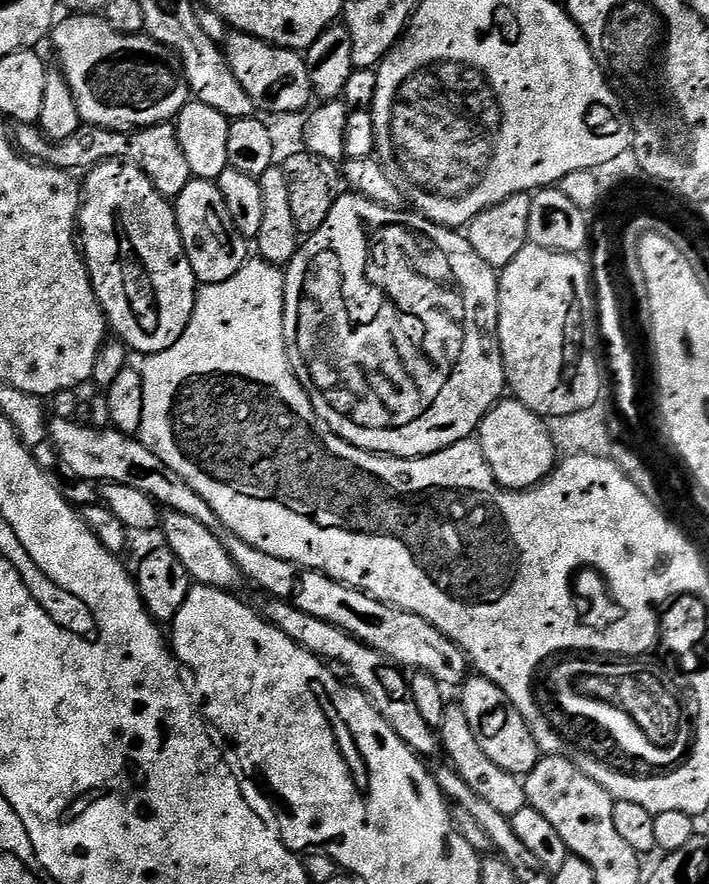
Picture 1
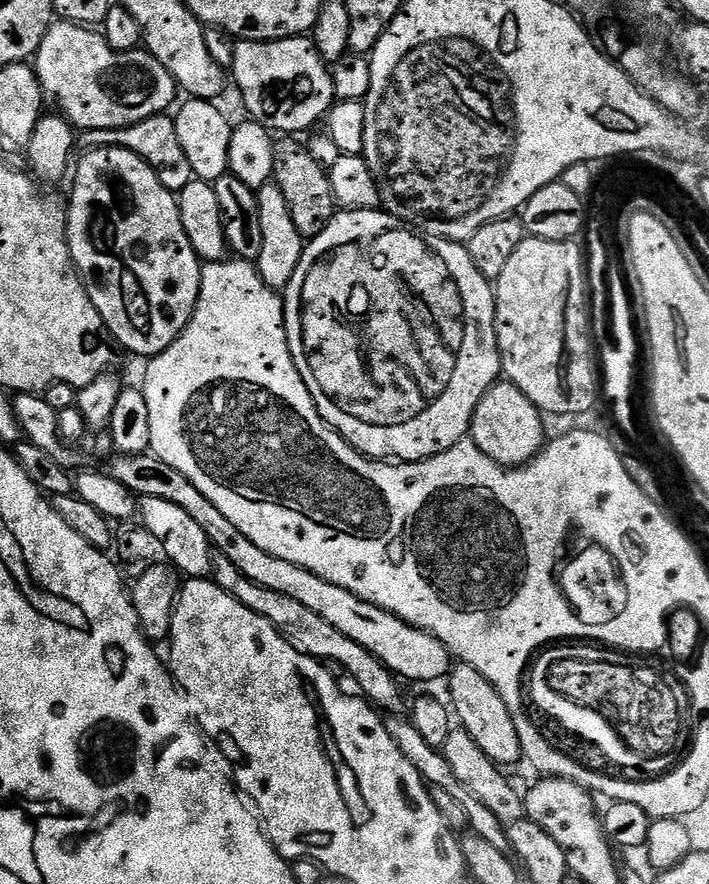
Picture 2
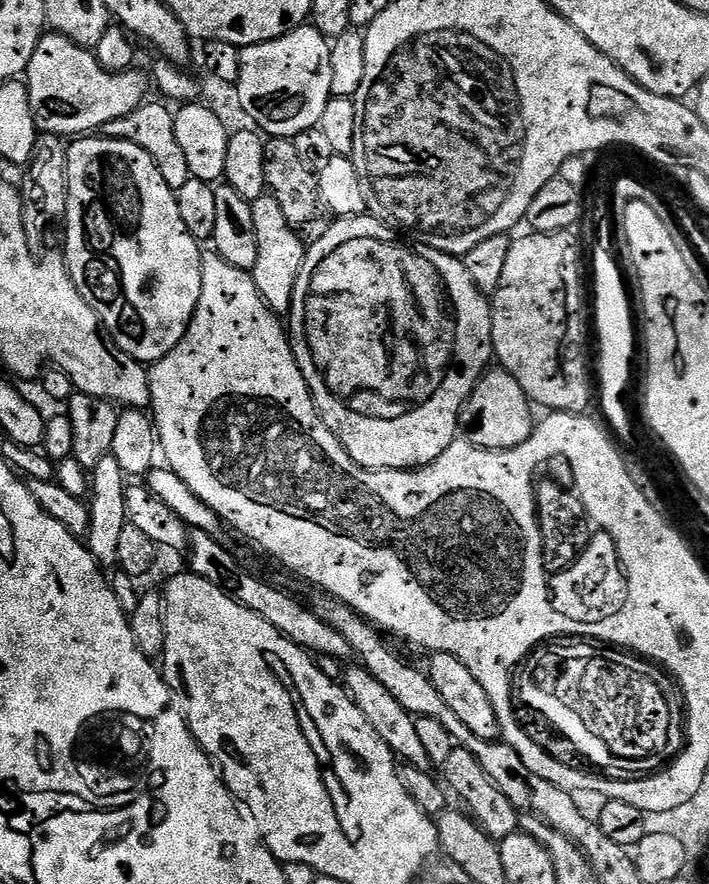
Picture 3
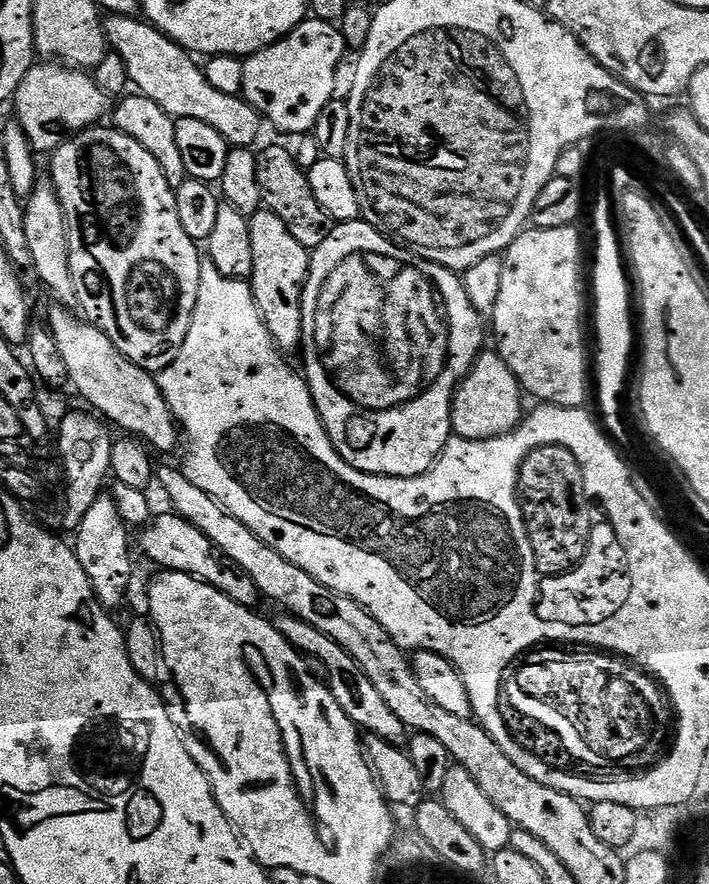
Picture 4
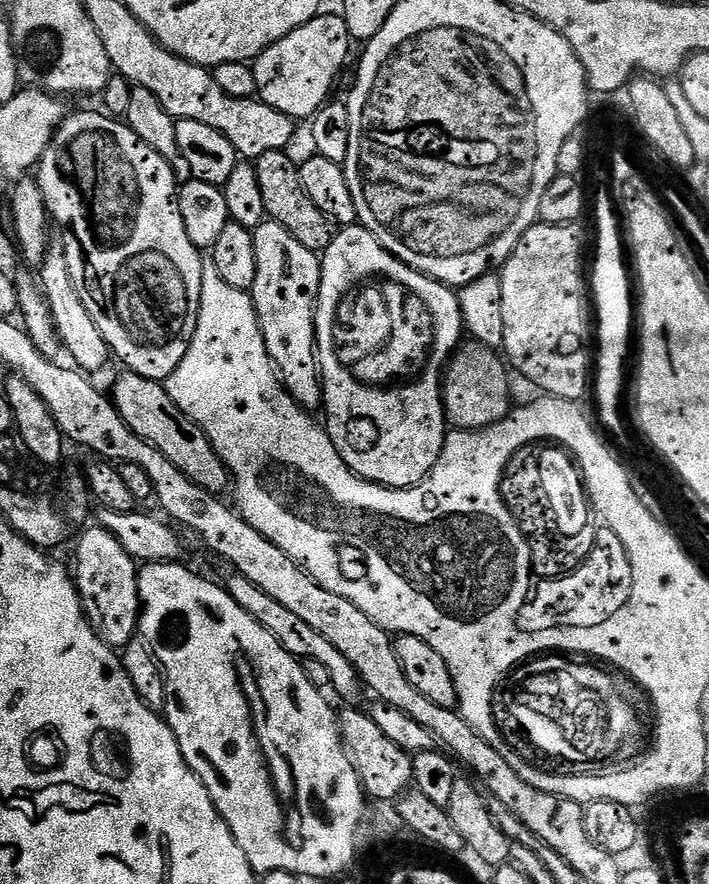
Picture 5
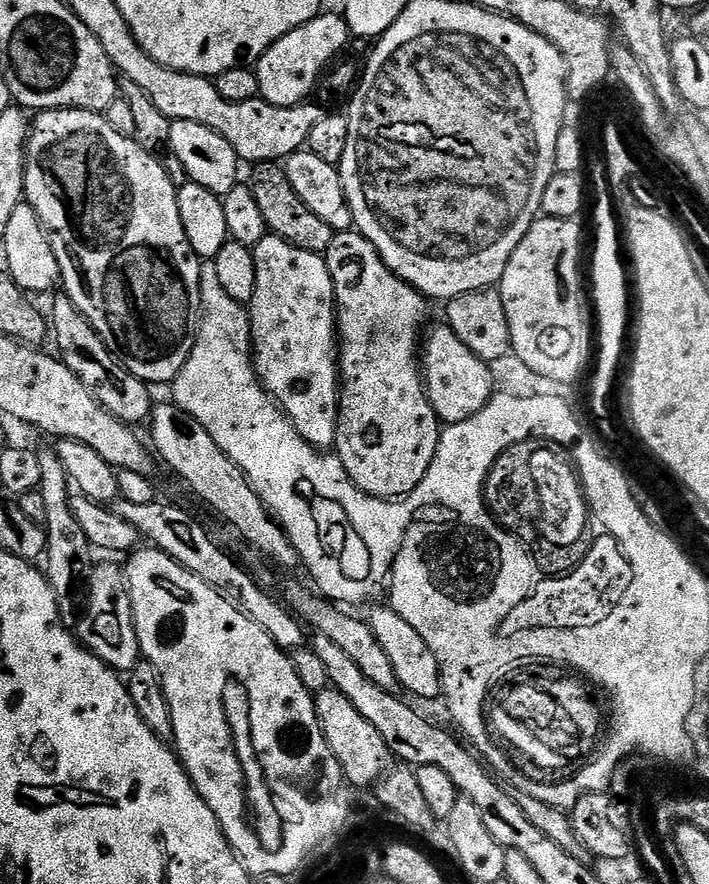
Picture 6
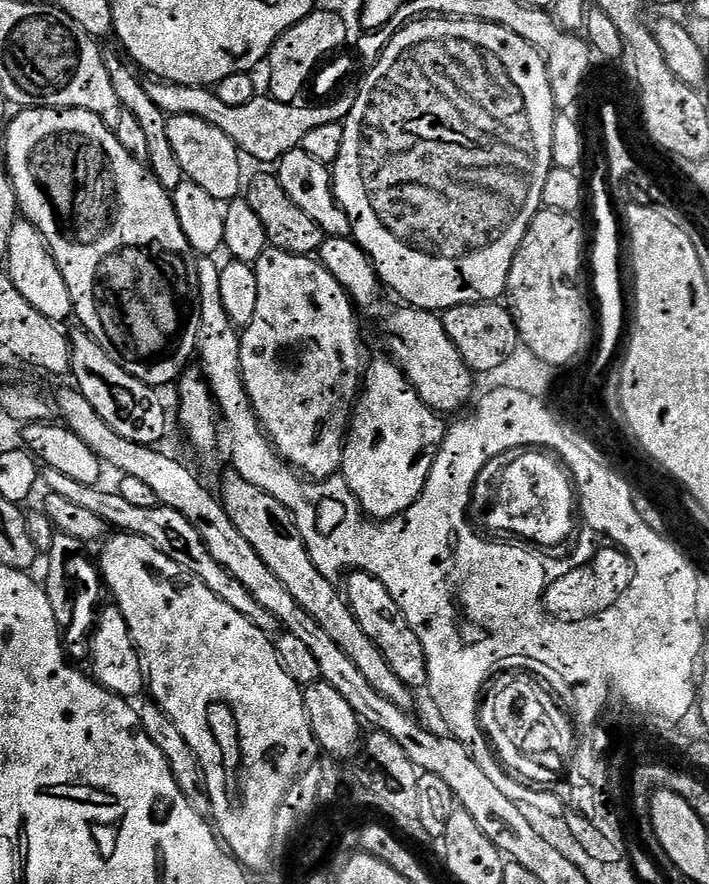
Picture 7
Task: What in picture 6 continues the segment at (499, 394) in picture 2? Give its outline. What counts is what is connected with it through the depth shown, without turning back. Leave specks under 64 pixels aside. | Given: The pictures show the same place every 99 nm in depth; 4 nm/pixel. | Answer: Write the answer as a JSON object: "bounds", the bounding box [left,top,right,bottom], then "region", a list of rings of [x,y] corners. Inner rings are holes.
{"bounds":[422,326,497,425],"region":[[[446,326],[436,328],[427,333],[422,344],[422,375],[424,390],[428,393],[428,401],[436,416],[445,425],[466,422],[466,418],[474,418],[486,402],[497,391],[497,384],[492,378],[492,369],[485,360],[478,358],[458,339],[458,334]]]}

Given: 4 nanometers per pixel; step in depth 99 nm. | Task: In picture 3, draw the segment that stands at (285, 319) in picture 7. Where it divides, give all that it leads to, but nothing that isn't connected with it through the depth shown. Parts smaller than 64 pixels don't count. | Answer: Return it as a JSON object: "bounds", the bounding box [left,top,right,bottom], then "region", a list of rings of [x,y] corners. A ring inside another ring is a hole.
{"bounds":[252,194,306,314],"region":[[[270,194],[260,196],[252,201],[254,210],[254,230],[258,234],[258,262],[252,267],[252,280],[258,286],[260,297],[268,304],[271,312],[288,314],[292,310],[292,295],[298,282],[298,274],[304,265],[306,245],[303,240],[290,230],[282,206]]]}

